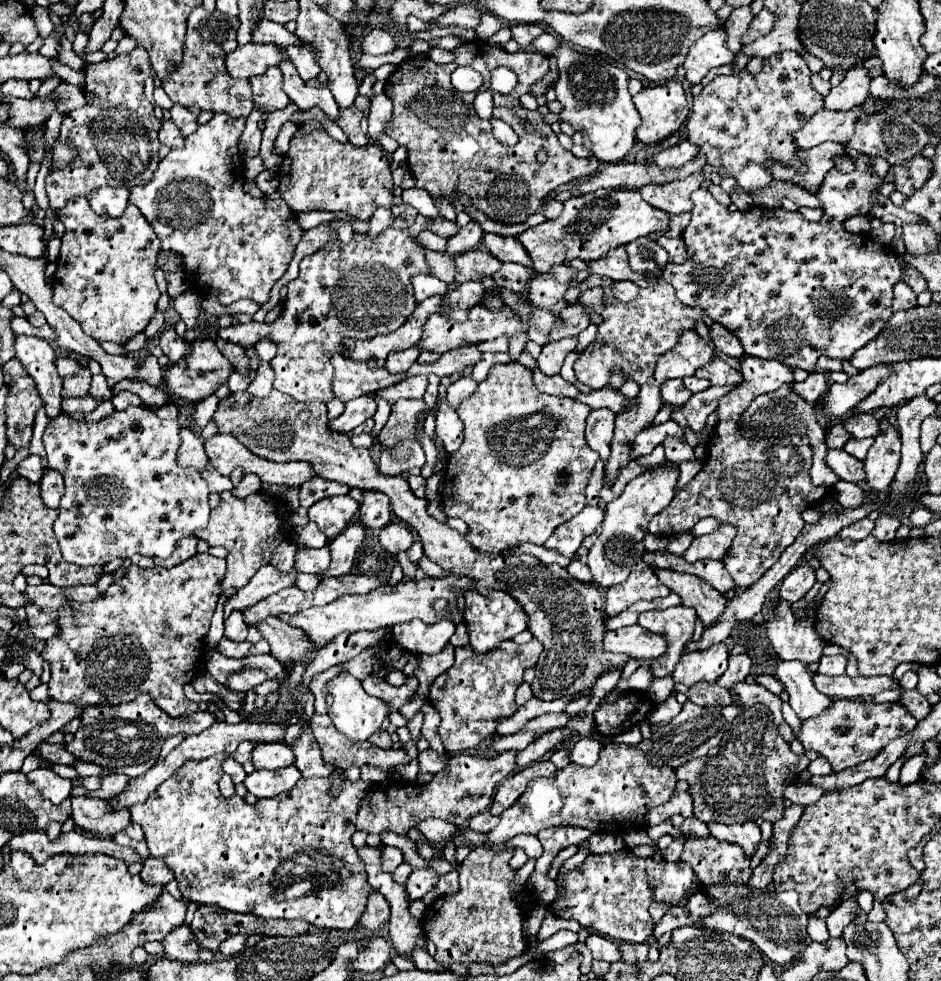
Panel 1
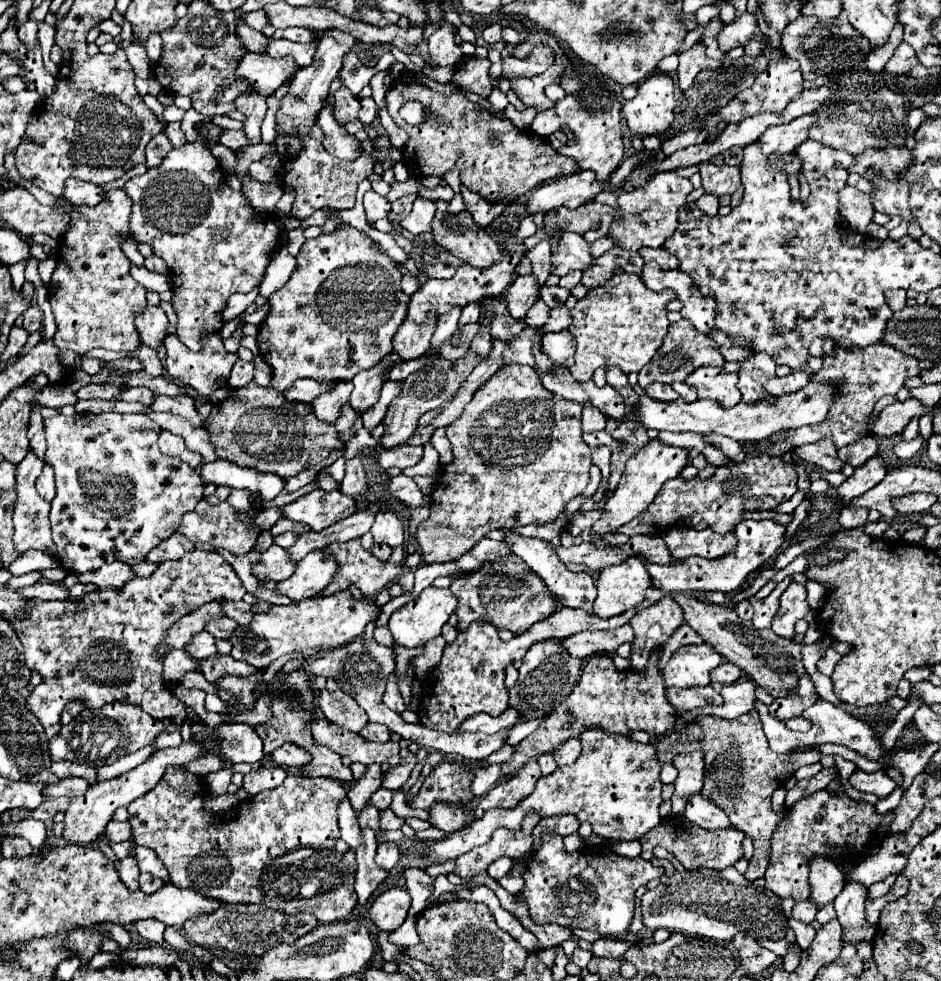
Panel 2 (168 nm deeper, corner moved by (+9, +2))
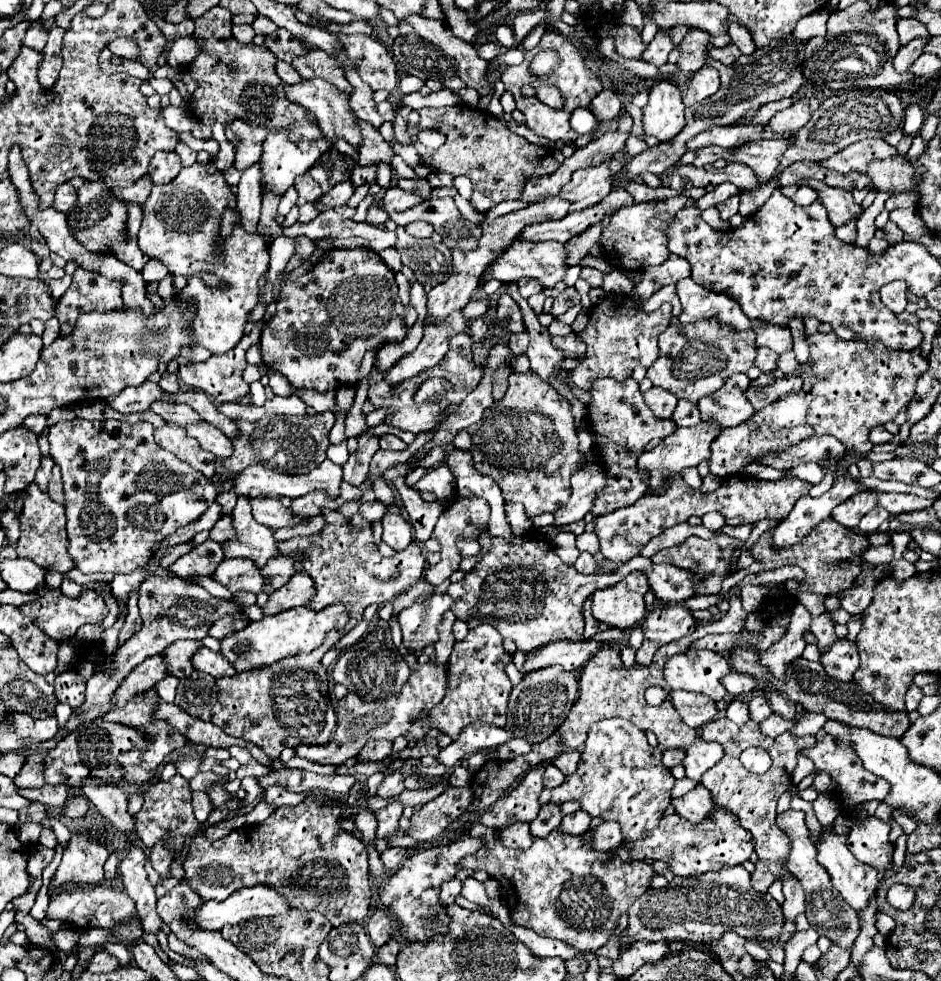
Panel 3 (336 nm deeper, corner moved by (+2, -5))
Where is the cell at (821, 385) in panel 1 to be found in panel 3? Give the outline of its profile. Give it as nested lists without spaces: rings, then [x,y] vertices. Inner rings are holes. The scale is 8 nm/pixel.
[[[792,374],[792,376],[786,376],[786,378],[774,380],[768,386],[750,386],[746,390],[746,396],[748,396],[750,404],[754,406],[754,410],[762,410],[770,402],[776,402],[778,398],[782,398],[786,394],[798,392],[800,388],[802,388],[802,378],[796,376],[796,374]]]

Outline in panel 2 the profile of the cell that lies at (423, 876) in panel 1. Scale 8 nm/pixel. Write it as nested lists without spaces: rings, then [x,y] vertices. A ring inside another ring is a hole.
[[[395,887],[385,893],[381,893],[369,911],[369,917],[375,921],[375,925],[383,931],[393,931],[397,929],[405,917],[407,909],[411,905],[411,897],[405,887]]]

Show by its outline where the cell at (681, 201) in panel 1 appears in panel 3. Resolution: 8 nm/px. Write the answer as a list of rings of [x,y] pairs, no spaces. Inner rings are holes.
[[[676,196],[664,202],[642,202],[626,210],[614,212],[608,226],[602,230],[602,238],[598,242],[604,248],[606,256],[610,258],[612,266],[618,270],[626,270],[626,268],[644,270],[648,266],[662,264],[670,254],[666,246],[666,238],[662,234],[662,226],[670,224],[670,218],[674,218],[674,214],[684,208],[686,200],[688,200],[686,196]]]

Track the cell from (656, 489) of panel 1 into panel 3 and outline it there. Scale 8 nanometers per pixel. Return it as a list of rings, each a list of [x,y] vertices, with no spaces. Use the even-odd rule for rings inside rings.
[[[700,422],[692,428],[676,428],[670,436],[666,436],[654,450],[644,452],[638,460],[640,468],[646,468],[650,472],[650,490],[658,490],[660,486],[668,484],[674,474],[680,474],[684,468],[698,466],[702,460],[710,458],[710,444],[720,436],[722,428],[714,422]]]

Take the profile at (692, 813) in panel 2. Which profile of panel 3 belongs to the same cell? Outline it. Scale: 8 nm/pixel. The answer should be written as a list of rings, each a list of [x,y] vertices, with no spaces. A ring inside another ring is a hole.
[[[698,784],[694,790],[680,798],[672,798],[670,804],[674,806],[676,814],[686,818],[688,822],[702,822],[702,818],[706,818],[706,814],[710,814],[714,806],[710,792],[702,784]]]

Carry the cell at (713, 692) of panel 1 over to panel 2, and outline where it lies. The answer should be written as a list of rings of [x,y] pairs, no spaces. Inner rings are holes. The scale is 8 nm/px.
[[[711,685],[705,687],[689,687],[689,689],[679,689],[679,687],[669,687],[667,689],[667,699],[671,705],[677,709],[689,711],[705,705],[721,705],[723,697],[713,691]]]

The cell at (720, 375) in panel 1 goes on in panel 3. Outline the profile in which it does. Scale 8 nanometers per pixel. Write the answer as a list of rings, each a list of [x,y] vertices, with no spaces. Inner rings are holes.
[[[732,374],[720,390],[698,402],[702,420],[714,418],[722,428],[746,422],[754,414],[754,408],[744,396],[748,386],[750,378],[746,374]]]

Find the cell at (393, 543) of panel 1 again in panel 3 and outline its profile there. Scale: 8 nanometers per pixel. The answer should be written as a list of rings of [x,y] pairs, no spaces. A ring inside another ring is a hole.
[[[386,514],[382,518],[382,540],[394,550],[404,550],[412,542],[412,526],[400,514]]]

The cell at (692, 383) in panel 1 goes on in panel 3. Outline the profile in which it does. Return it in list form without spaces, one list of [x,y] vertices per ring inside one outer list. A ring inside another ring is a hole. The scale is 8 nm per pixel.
[[[678,400],[672,420],[676,426],[694,426],[700,422],[700,412],[698,412],[696,404],[686,402],[686,400]]]

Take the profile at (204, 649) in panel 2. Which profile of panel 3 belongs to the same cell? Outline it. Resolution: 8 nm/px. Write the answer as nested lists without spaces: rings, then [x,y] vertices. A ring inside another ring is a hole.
[[[178,640],[172,642],[164,652],[164,662],[166,662],[166,674],[168,676],[176,676],[176,678],[184,678],[186,674],[190,674],[194,668],[190,666],[190,656],[194,654],[194,650],[198,650],[202,646],[202,642],[190,642],[190,640]]]

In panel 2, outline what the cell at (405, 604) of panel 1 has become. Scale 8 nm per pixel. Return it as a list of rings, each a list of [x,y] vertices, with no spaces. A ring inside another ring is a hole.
[[[339,591],[329,597],[301,599],[289,605],[275,605],[269,613],[257,613],[251,627],[237,627],[231,635],[233,651],[231,657],[251,663],[253,667],[265,669],[271,661],[305,649],[319,649],[323,653],[333,651],[351,643],[351,639],[361,637],[365,627],[381,615],[381,607],[373,597],[355,599],[351,591]]]

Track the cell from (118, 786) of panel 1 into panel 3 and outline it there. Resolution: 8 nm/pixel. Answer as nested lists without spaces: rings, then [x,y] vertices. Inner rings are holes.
[[[44,784],[42,788],[32,788],[32,790],[18,790],[18,794],[22,794],[24,798],[30,798],[34,802],[42,802],[48,808],[64,808],[66,800],[70,796],[66,786],[52,786],[52,784]]]

